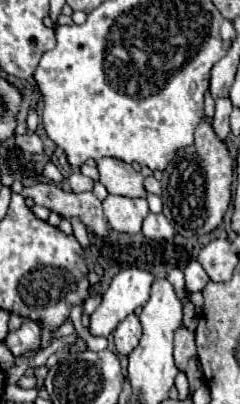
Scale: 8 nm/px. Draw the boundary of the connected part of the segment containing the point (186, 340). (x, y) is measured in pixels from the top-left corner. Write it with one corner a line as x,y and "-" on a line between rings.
180,326
176,330
176,336
174,336
174,360
176,360
176,366
180,370
186,370
186,364
188,364
188,360
192,356
196,356
194,334
190,334
186,326

